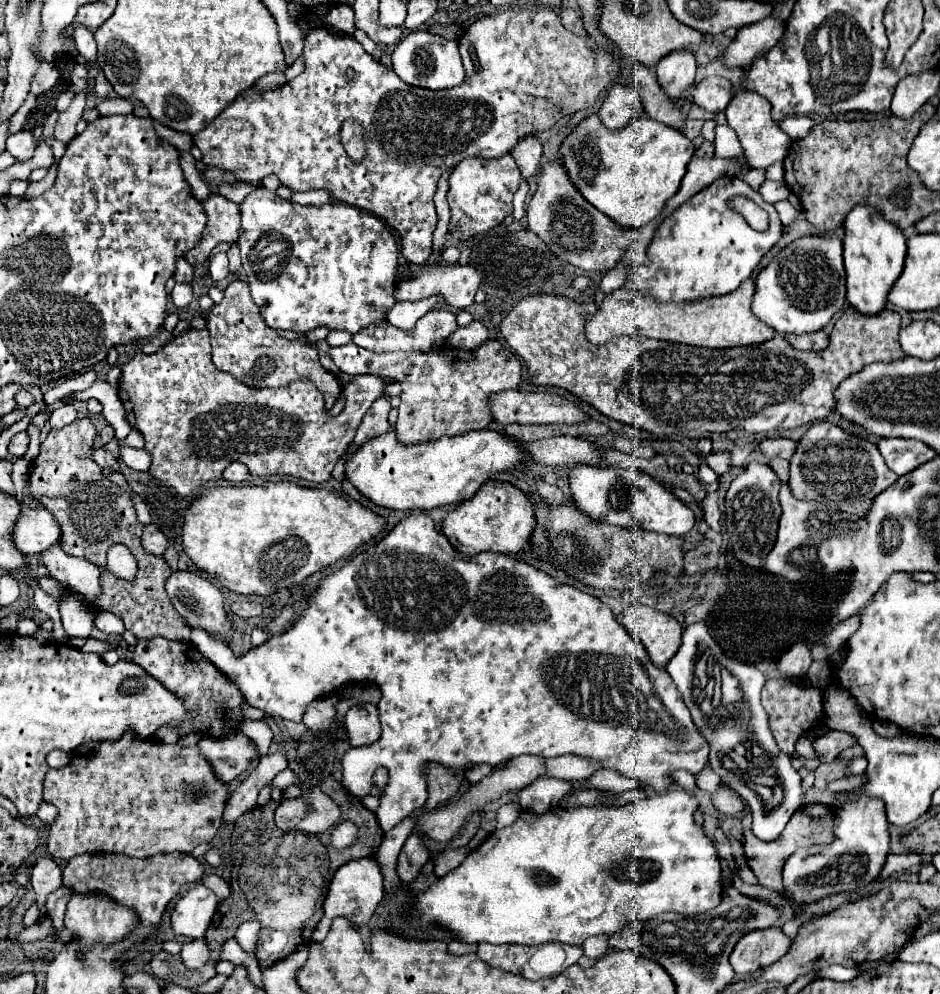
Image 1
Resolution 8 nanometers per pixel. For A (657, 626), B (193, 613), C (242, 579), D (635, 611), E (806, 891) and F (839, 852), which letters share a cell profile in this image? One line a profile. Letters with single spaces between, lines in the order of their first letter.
A D
B
C
E F

